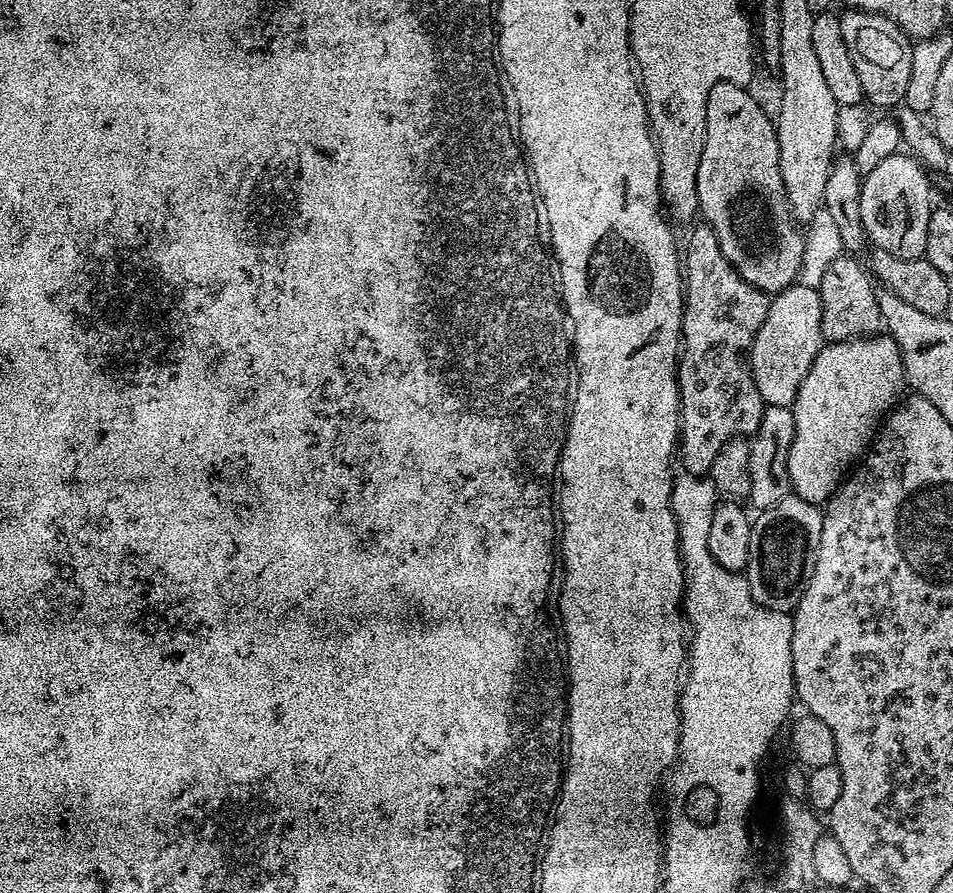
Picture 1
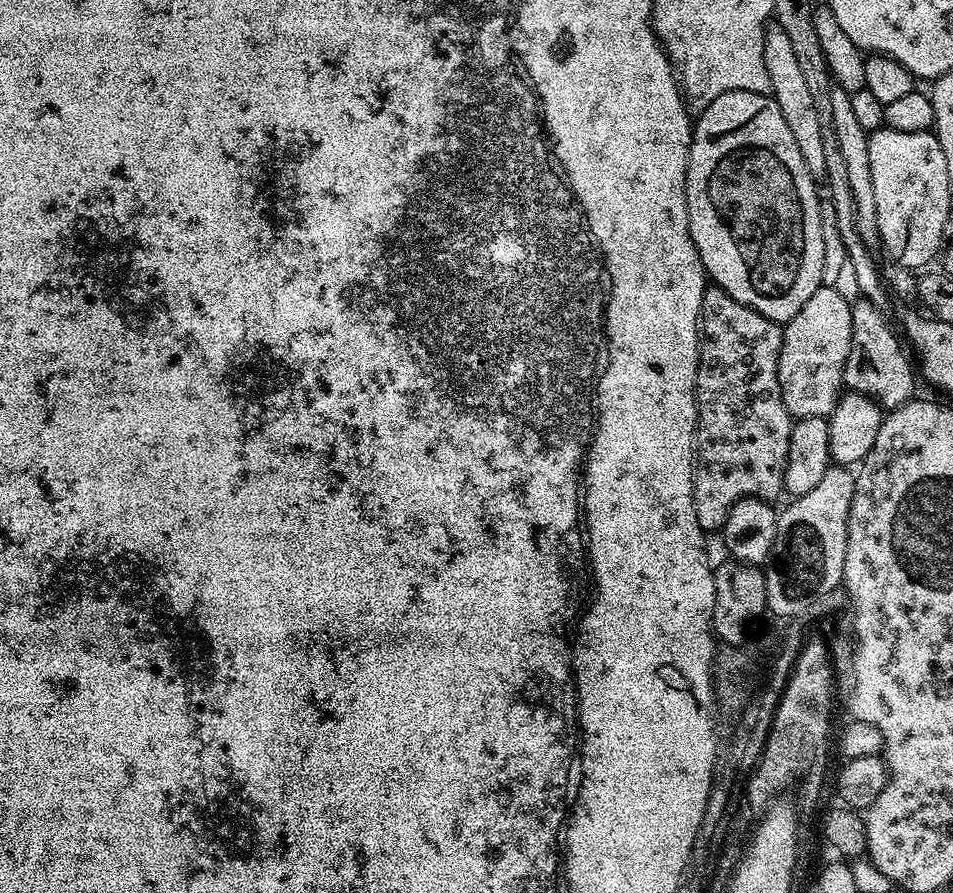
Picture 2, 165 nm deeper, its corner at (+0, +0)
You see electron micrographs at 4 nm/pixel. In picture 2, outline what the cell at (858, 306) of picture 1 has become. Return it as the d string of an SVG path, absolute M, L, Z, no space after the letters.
M868 299L858 300L852 304L852 345L844 367L843 387L868 396L876 401L881 409L891 410L913 399L915 392L912 391L916 388L917 373L914 371L913 361L912 364L908 361L909 353L898 332L896 337L895 330L888 325L886 318L888 316L872 305Z

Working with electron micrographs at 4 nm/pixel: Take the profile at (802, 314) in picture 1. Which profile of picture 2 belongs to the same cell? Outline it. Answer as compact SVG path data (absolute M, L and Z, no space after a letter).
M821 286L814 294L810 294L810 302L806 302L806 306L802 306L802 310L798 310L798 314L794 314L794 318L783 325L784 337L782 338L782 350L778 358L778 382L780 383L780 397L782 402L786 402L786 410L794 418L810 418L811 416L831 417L832 411L836 408L842 395L842 385L844 382L844 367L848 361L850 354L850 346L852 345L852 304L842 293L839 287Z

